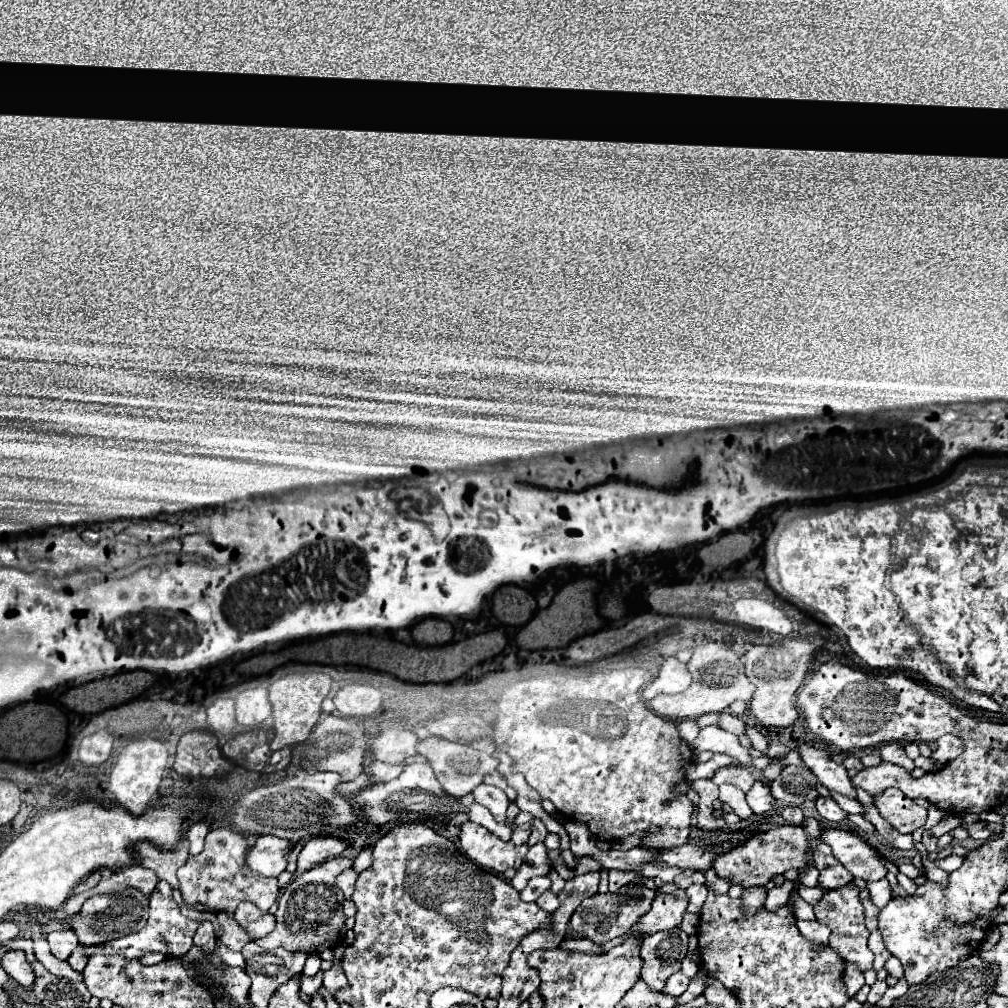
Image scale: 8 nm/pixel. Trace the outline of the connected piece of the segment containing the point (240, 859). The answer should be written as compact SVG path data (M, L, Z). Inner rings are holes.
M229 826L209 830L209 834L205 838L203 852L197 856L191 856L187 860L187 864L177 870L177 878L181 884L179 890L185 898L185 902L187 904L201 902L209 908L235 912L239 902L249 900L249 902L257 904L263 912L267 912L279 894L277 878L265 878L265 876L253 872L245 864L247 848L249 848L249 840L241 832L235 832Z

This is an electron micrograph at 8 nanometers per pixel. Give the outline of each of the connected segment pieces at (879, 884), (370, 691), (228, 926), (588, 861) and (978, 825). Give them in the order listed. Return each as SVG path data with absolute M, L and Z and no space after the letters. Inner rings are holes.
M886 877L878 881L868 882L867 888L869 889L872 902L880 909L885 907L892 898L891 887Z
M349 684L333 696L333 702L341 716L363 718L379 708L381 692L369 684Z
M223 911L219 913L217 918L221 928L223 928L221 944L239 952L243 948L243 944L249 942L249 934L245 932L245 928L241 928L241 924L237 924L233 915Z
M583 857L579 860L578 866L576 867L576 875L585 874L590 871L597 871L600 869L599 863L590 858Z
M977 820L977 822L969 824L969 826L967 826L967 830L969 830L971 838L975 838L975 840L989 840L989 838L993 838L993 836L1001 834L1003 826L1001 826L1001 824L993 824L993 822Z

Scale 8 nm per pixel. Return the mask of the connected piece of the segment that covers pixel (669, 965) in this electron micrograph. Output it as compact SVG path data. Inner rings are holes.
M681 928L661 930L645 936L641 944L643 970L641 980L655 992L661 992L665 980L679 972L681 962L687 954L687 932Z

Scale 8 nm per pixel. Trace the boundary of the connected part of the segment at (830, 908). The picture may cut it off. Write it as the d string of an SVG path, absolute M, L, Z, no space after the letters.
M851 882L845 888L837 888L837 890L829 890L825 892L825 896L813 906L815 916L819 922L827 924L831 928L831 938L829 944L833 946L833 950L837 950L841 954L843 960L847 962L855 962L863 972L869 970L873 966L873 952L867 946L867 938L869 938L869 930L865 928L863 922L863 904L859 898L859 888Z

